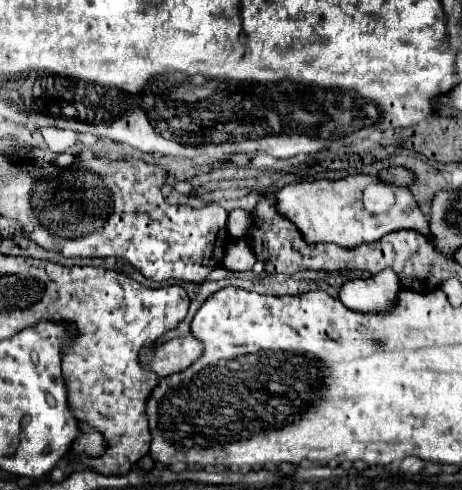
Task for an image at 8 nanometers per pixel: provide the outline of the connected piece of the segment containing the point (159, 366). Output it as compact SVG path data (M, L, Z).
M173 338L169 342L157 344L155 348L149 348L141 352L141 362L145 368L157 372L161 378L169 374L177 374L181 370L187 370L197 358L201 358L203 346L197 342L197 338Z

